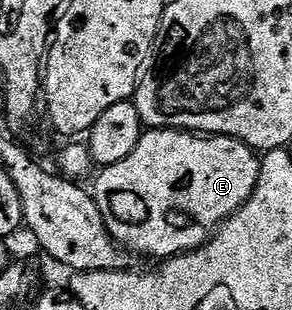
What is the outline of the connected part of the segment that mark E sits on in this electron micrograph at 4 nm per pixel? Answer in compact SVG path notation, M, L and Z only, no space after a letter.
M148 129L141 134L130 157L103 168L100 176L95 176L94 198L106 229L121 247L127 247L137 256L149 255L155 261L163 261L203 247L225 219L248 204L248 198L258 185L260 161L257 152L241 139L231 139L229 135L205 137L190 131Z

